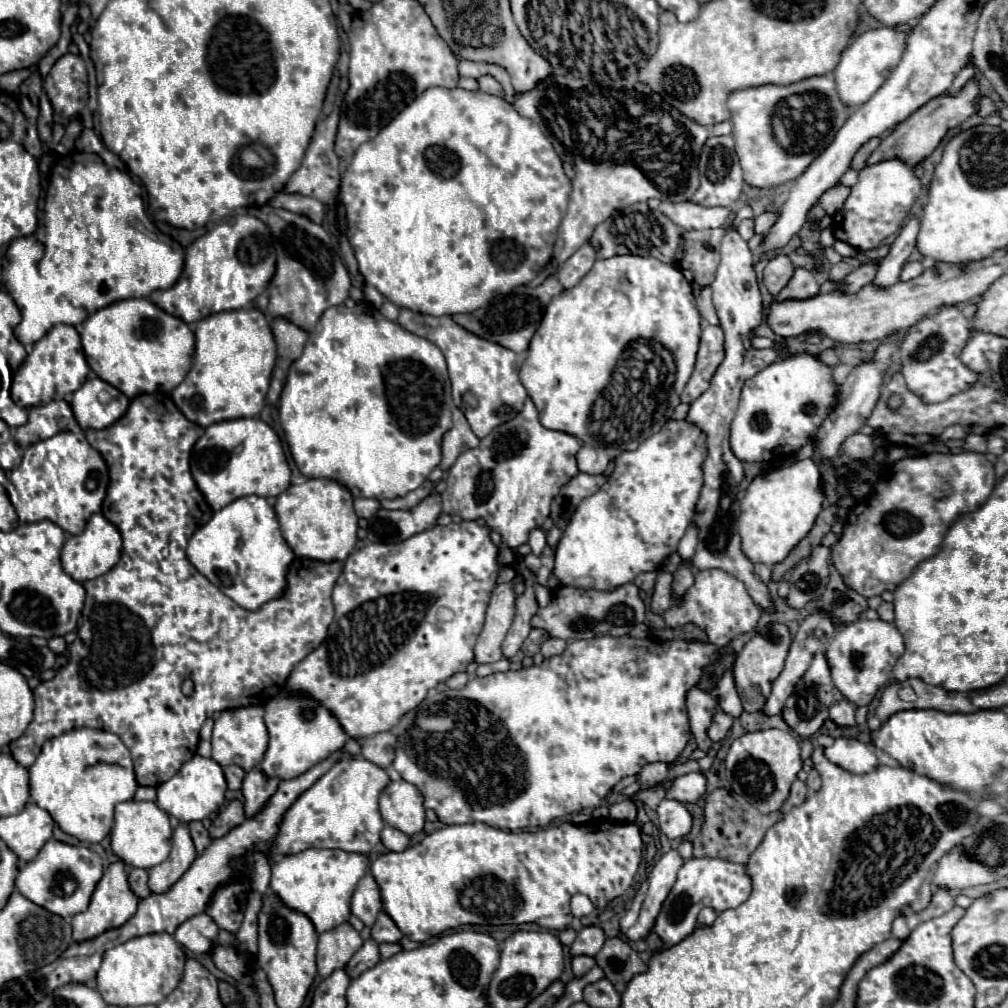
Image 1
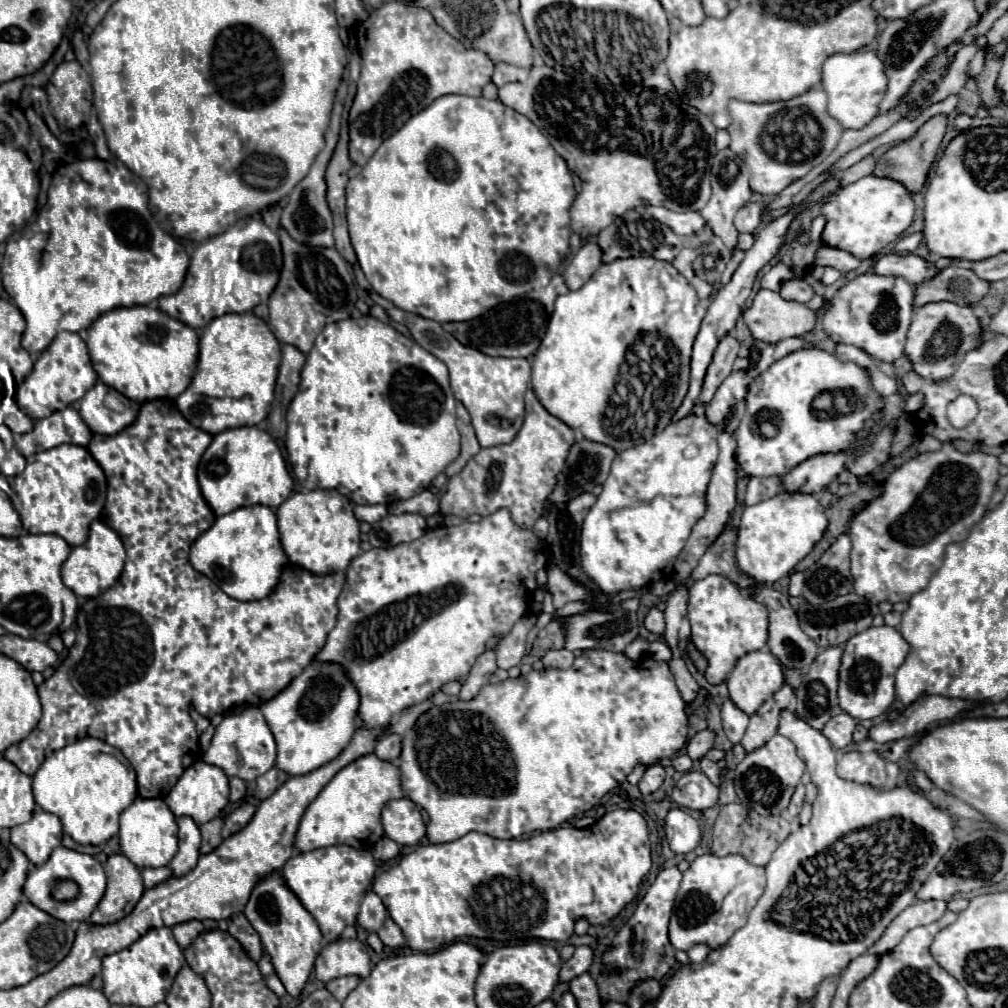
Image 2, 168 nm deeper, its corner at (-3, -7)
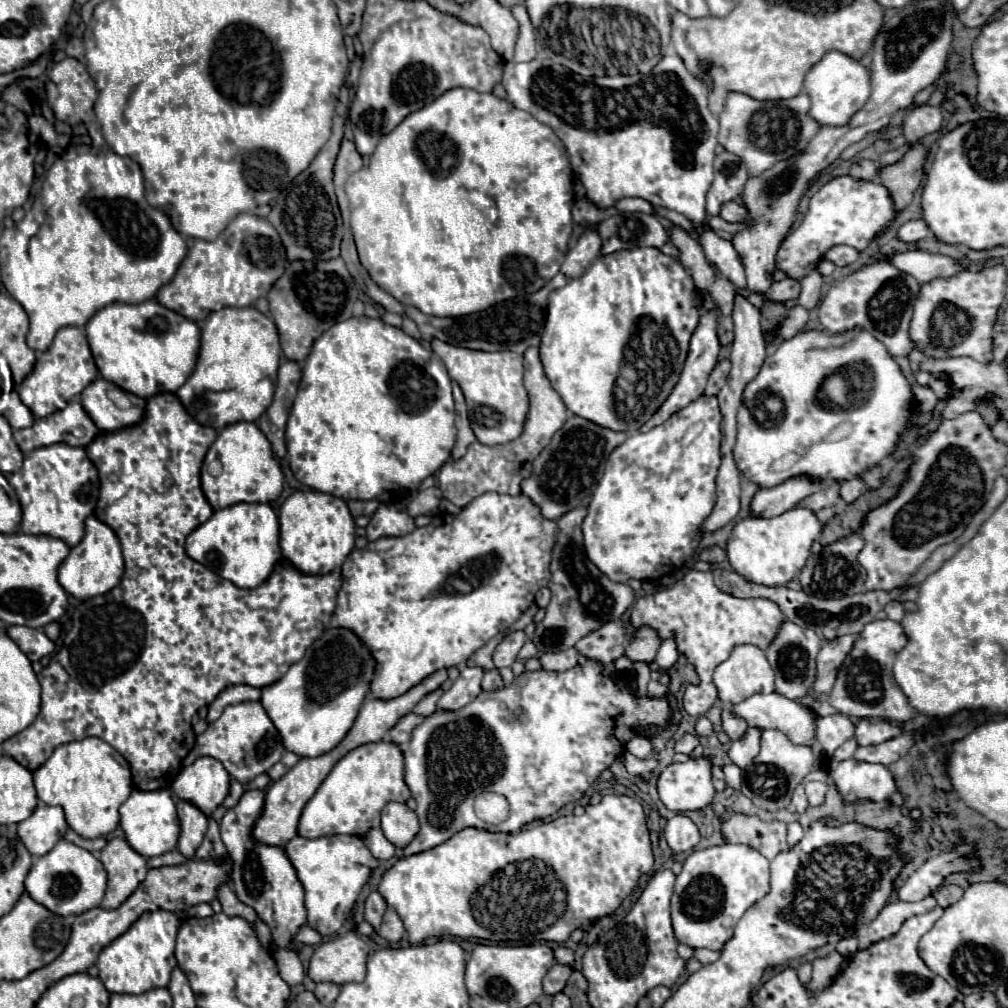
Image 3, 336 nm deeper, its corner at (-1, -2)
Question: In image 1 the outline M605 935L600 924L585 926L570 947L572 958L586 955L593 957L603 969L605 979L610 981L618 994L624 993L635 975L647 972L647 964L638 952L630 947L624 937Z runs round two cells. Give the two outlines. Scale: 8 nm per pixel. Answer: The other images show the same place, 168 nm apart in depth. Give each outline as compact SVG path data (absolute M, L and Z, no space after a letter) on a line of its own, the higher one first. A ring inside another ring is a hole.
M602 925L585 926L577 933L570 947L570 955L572 958L581 955L594 958L599 953L599 949L602 949L606 938L608 936L605 935Z
M616 936L618 939L612 937L606 938L594 960L603 969L605 979L614 985L618 994L621 994L626 990L630 980L635 975L647 972L648 967L624 937Z

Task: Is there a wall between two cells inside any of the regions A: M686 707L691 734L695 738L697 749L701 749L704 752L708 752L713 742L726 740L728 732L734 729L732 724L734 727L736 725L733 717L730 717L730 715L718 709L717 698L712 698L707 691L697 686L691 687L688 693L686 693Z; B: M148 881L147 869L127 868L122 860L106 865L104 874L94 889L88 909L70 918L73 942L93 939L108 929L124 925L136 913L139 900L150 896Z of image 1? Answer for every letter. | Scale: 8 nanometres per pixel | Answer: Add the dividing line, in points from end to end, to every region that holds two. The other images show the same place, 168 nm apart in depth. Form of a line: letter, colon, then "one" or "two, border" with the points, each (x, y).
A: two, border (717, 708), (706, 729), (706, 734), (712, 742)
B: two, border (129, 868), (127, 876), (129, 886), (139, 899)

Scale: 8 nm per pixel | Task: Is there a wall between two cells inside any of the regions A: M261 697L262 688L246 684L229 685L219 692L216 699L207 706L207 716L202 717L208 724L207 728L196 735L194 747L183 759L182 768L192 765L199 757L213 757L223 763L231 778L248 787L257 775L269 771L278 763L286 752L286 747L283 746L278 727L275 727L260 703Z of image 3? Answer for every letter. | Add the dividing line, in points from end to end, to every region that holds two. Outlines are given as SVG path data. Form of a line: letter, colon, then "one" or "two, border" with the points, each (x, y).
A: two, border (259, 701), (245, 700), (229, 704), (213, 722), (207, 723)

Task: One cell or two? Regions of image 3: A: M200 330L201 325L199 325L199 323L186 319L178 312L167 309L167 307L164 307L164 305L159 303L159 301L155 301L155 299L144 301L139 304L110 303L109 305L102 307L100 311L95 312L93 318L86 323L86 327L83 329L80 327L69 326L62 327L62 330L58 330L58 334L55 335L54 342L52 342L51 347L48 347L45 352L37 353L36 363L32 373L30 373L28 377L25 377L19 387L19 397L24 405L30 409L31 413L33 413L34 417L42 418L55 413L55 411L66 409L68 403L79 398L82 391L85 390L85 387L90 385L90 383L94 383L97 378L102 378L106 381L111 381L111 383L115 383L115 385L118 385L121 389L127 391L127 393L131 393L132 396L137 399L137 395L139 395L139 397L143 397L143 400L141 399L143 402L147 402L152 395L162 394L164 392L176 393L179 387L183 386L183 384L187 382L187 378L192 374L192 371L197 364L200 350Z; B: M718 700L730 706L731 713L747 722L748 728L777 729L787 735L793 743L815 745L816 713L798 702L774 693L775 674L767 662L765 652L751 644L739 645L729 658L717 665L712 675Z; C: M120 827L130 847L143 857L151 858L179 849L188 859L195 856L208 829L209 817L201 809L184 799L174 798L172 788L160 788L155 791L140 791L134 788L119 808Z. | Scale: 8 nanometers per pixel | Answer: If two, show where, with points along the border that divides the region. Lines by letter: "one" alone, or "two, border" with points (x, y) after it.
A: two, border (83, 329), (91, 353), (100, 377)
B: two, border (773, 693), (757, 692), (729, 705)
C: two, border (177, 799), (175, 807), (180, 831), (176, 847)

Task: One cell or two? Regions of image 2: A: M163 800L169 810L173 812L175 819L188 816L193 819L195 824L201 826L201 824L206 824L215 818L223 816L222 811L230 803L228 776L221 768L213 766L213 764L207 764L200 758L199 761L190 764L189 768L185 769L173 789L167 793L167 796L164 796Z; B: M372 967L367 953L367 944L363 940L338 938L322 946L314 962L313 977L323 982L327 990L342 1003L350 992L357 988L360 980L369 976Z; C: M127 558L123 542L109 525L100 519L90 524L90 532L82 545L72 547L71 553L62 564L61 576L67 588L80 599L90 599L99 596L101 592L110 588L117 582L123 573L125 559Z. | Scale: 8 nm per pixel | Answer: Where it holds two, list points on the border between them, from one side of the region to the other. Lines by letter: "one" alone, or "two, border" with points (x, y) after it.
A: one
B: two, border (361, 978), (355, 974), (341, 975), (333, 978), (326, 985)
C: one

